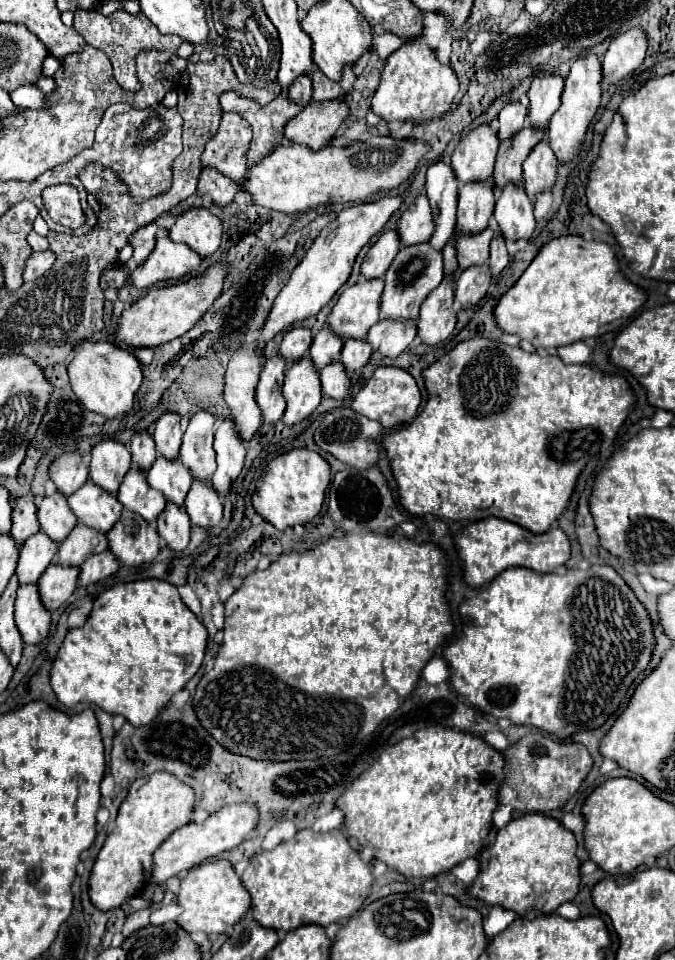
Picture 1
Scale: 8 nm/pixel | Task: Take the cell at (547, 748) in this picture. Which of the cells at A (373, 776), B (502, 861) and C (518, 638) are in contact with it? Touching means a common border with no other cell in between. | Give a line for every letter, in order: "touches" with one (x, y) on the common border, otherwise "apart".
A: touches (502, 778)
B: touches (530, 812)
C: touches (553, 736)

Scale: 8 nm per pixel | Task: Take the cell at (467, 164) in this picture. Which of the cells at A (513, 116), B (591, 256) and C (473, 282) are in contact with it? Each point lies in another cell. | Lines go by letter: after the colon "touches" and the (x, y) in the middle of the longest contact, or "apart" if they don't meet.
A: touches (497, 132)
B: apart
C: apart

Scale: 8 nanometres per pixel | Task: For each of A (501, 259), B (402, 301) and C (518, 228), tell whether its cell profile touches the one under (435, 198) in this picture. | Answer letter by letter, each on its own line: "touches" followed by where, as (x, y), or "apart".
A: apart
B: touches (434, 246)
C: apart

